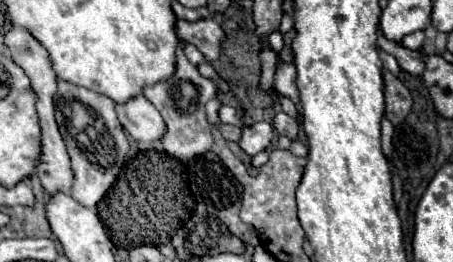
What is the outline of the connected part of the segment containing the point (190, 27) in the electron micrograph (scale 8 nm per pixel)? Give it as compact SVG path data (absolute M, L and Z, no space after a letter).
M177 19L175 33L179 41L195 45L207 61L219 57L219 43L223 41L223 31L215 19L201 19L201 21L185 21Z

